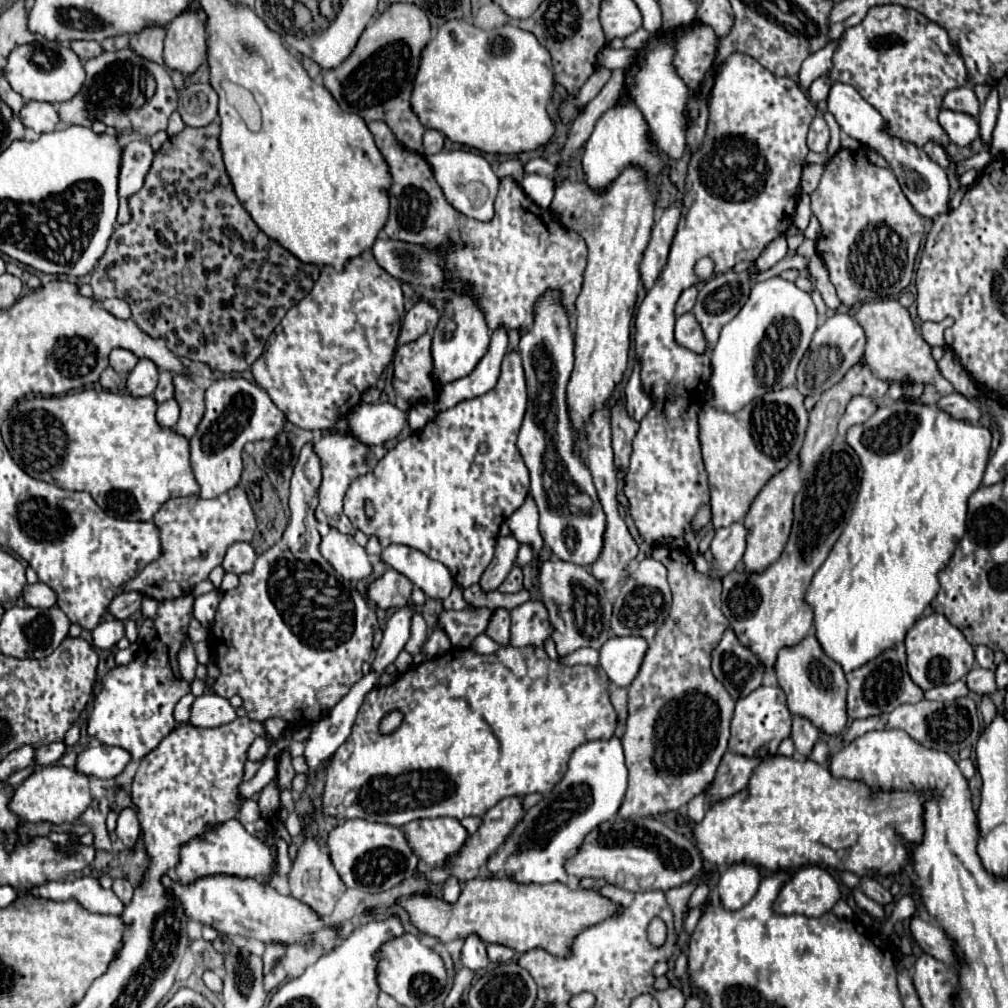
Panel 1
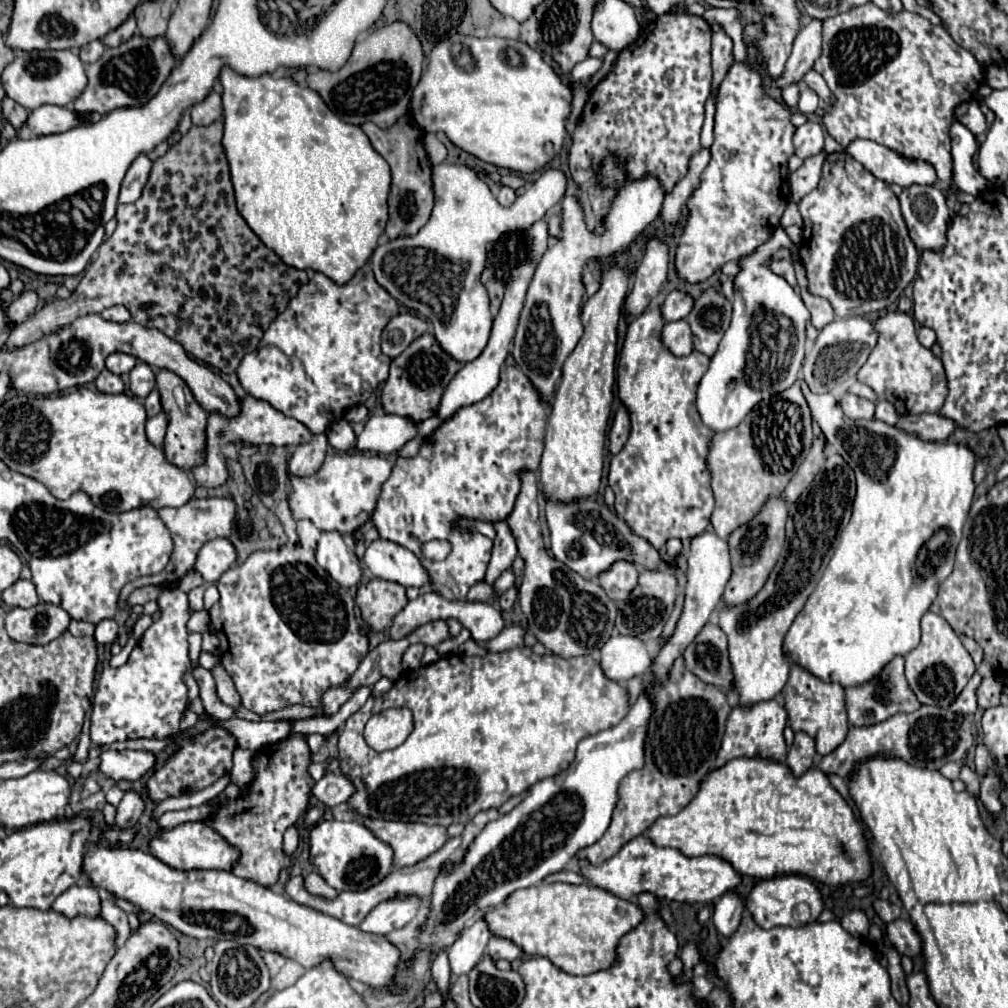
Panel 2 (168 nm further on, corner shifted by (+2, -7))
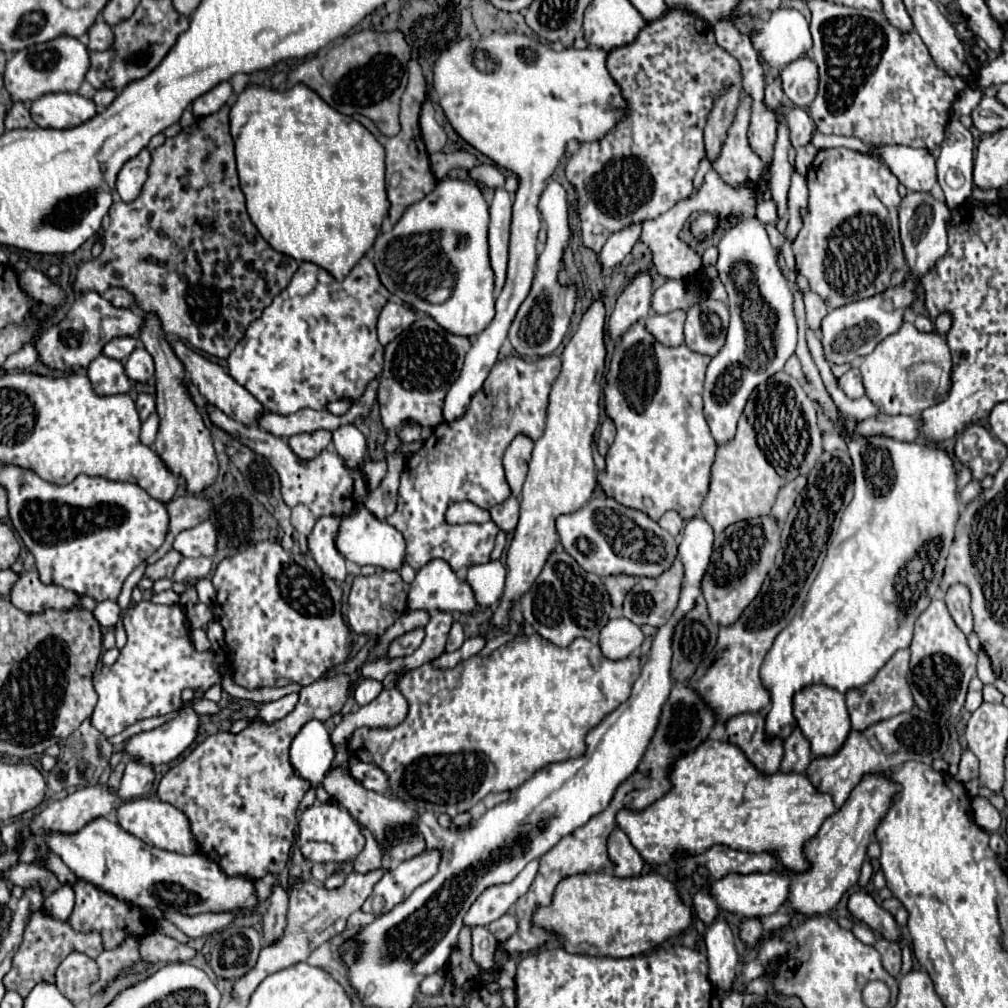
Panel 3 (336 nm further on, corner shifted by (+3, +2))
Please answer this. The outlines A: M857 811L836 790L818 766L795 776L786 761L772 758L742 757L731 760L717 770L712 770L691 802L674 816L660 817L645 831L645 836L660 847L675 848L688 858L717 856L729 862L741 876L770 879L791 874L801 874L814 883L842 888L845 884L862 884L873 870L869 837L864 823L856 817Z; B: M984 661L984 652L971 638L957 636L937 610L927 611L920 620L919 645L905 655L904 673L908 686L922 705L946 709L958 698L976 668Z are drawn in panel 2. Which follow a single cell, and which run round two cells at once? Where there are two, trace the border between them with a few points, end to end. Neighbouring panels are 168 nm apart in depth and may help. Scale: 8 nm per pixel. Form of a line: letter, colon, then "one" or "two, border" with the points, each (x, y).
A: one
B: two, border (960, 637), (962, 645), (976, 667)

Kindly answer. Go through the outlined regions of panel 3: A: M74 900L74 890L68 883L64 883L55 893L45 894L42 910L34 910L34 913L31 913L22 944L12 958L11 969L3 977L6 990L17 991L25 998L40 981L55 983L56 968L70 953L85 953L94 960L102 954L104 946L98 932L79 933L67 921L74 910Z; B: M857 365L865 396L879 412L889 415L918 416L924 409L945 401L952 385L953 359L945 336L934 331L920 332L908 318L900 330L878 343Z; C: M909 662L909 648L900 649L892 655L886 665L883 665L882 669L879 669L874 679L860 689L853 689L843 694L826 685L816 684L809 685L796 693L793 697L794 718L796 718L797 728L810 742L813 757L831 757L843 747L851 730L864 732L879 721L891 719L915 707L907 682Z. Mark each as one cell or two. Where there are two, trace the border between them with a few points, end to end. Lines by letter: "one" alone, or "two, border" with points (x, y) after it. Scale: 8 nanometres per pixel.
A: two, border (42, 910), (59, 920), (66, 920)
B: one
C: two, border (845, 694), (845, 705), (852, 729)

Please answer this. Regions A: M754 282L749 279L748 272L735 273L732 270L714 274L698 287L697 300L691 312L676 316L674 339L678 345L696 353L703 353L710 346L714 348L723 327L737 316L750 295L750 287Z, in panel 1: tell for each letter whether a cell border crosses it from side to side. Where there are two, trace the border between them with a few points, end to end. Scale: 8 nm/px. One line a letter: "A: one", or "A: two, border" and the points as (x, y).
A: two, border (691, 312), (701, 329), (708, 345)

